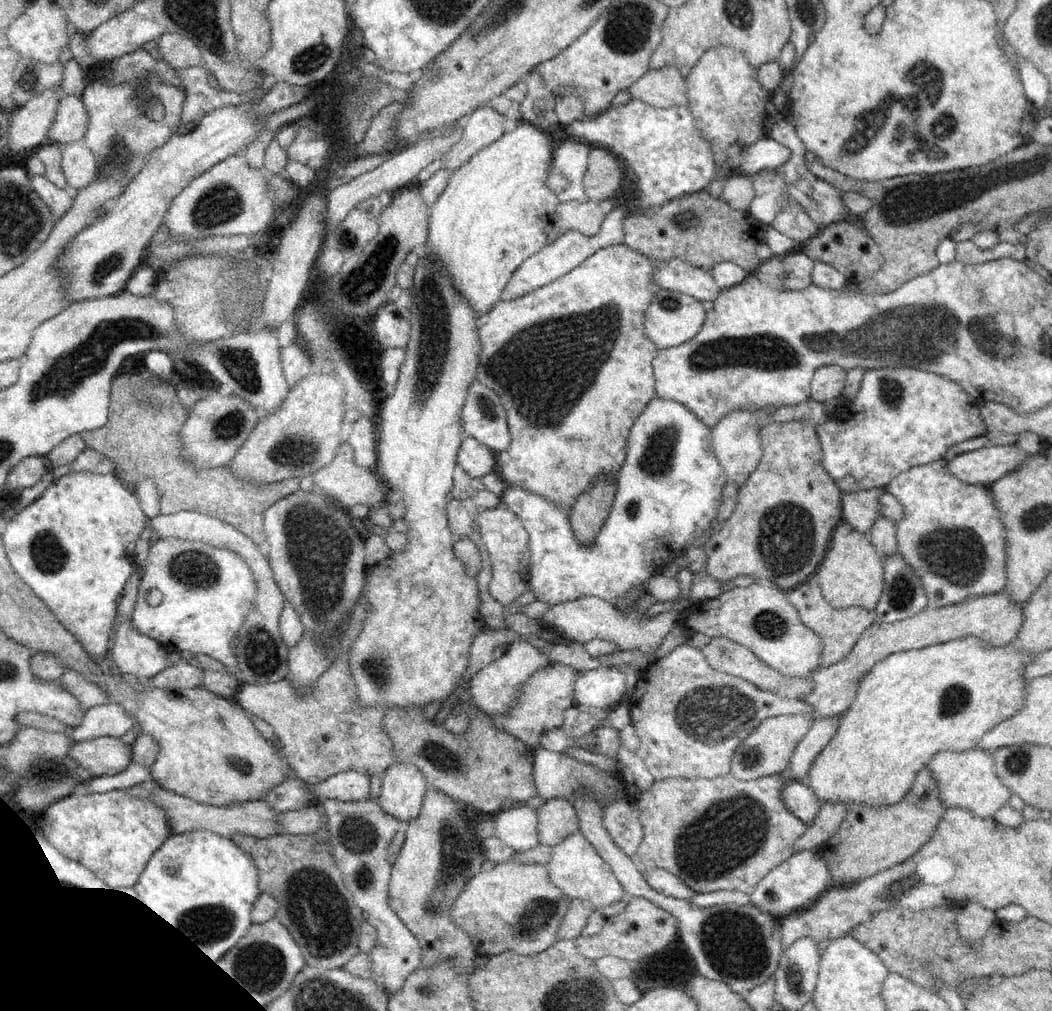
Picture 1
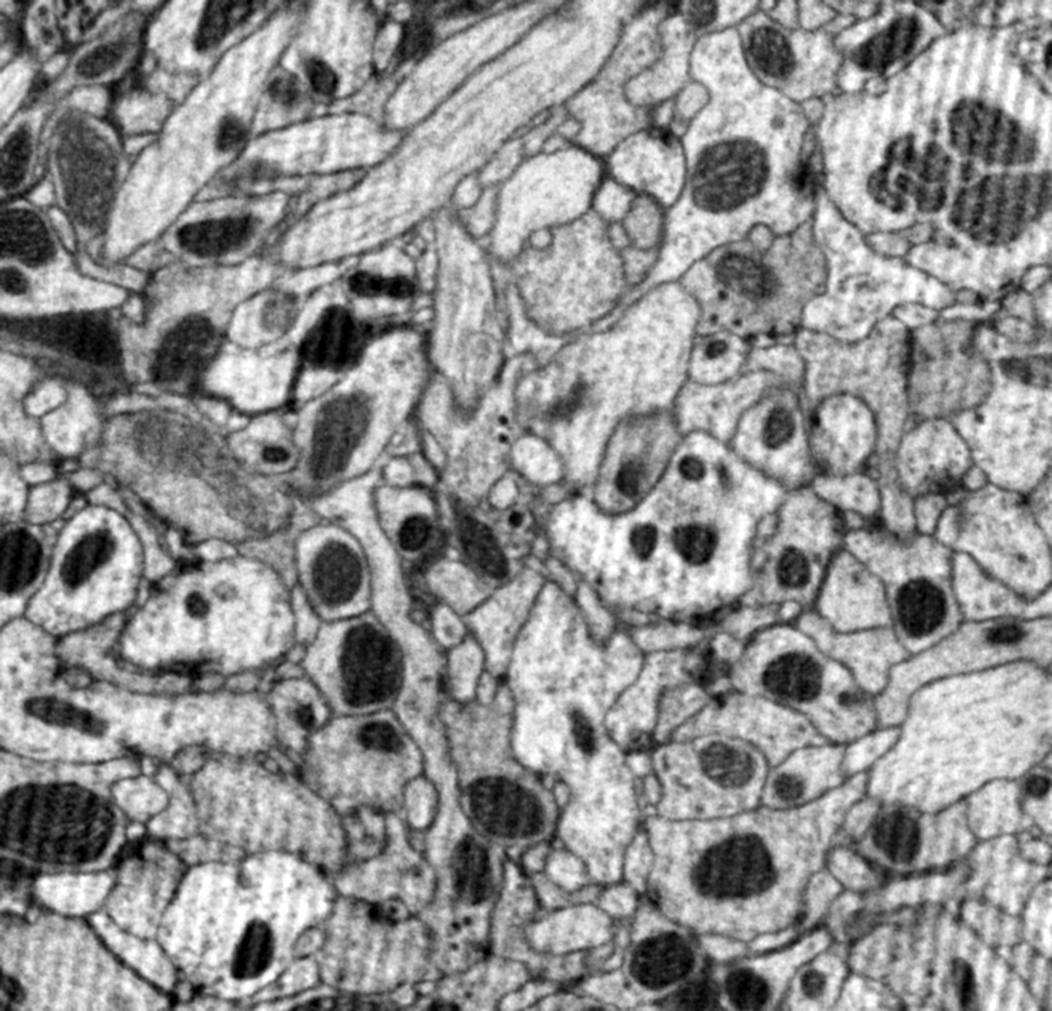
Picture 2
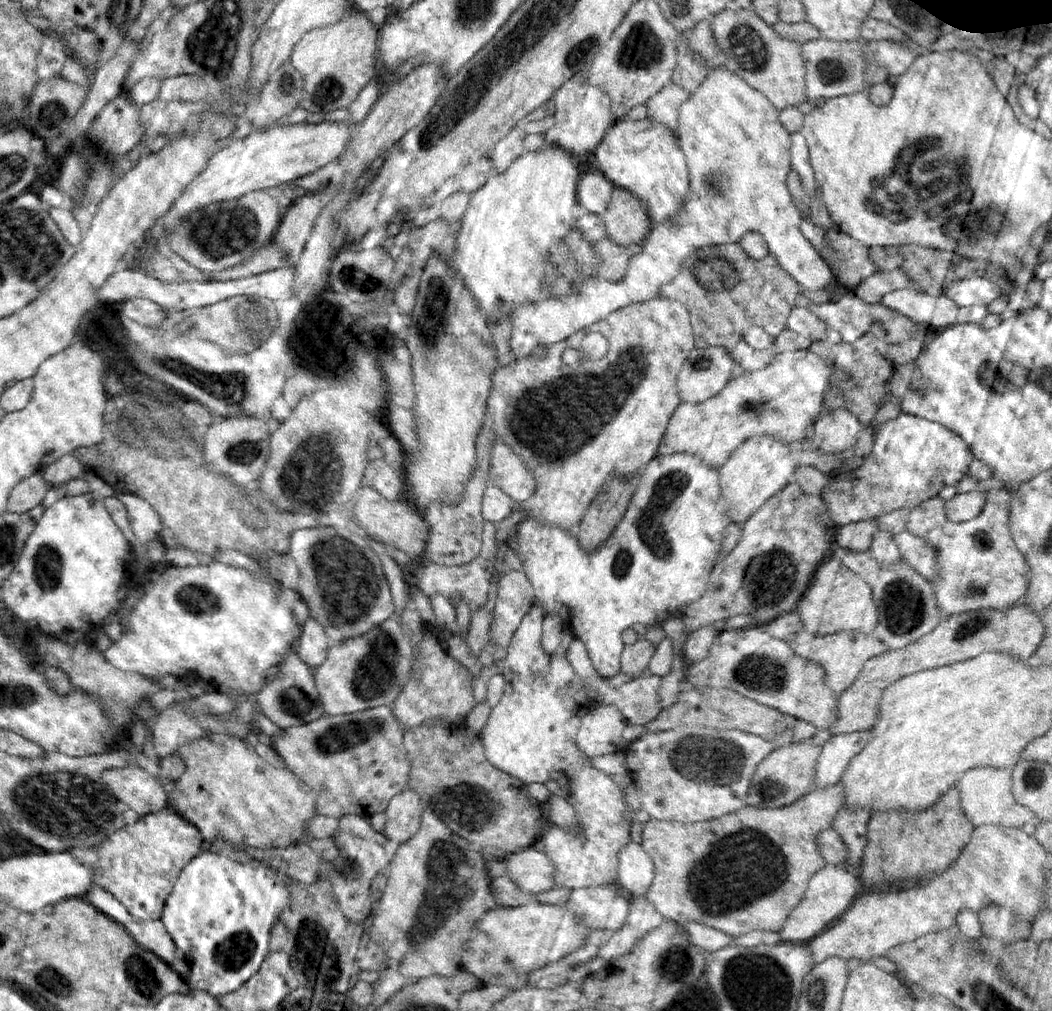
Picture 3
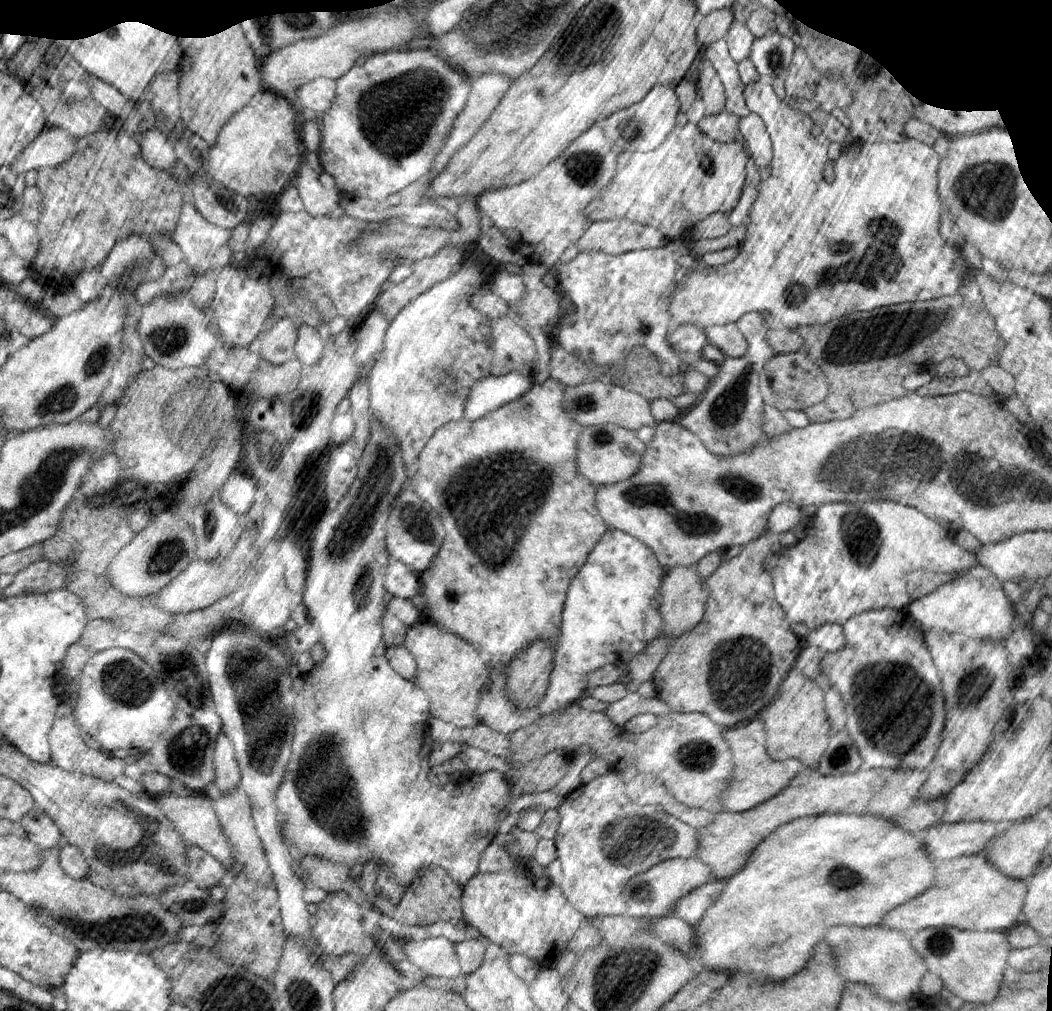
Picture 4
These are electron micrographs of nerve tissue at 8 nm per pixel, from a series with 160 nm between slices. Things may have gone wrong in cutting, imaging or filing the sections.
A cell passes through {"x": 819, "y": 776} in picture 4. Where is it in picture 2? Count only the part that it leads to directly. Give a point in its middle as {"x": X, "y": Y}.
{"x": 974, "y": 646}

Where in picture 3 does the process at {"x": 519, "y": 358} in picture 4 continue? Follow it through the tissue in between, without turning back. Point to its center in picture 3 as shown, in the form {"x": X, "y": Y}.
{"x": 614, "y": 258}

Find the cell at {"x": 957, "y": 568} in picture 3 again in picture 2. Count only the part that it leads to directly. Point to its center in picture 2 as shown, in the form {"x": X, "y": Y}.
{"x": 996, "y": 526}

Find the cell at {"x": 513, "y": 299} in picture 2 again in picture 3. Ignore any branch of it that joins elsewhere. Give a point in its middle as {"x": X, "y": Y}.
{"x": 734, "y": 144}

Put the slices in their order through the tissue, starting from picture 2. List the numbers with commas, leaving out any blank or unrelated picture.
2, 3, 1, 4

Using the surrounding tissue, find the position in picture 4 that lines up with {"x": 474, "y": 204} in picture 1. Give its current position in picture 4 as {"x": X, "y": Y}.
{"x": 433, "y": 323}

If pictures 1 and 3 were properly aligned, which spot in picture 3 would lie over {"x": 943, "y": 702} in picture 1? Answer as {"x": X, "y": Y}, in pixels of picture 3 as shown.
{"x": 949, "y": 729}

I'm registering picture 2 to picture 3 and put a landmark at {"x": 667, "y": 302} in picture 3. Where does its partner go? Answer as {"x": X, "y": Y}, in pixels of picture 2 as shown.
{"x": 664, "y": 297}

